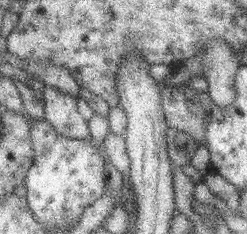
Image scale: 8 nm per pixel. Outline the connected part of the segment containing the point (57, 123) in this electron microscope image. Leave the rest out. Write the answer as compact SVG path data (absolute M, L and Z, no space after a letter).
M48 86L44 93L45 118L66 138L79 138L92 142L88 120L78 112L78 97Z

